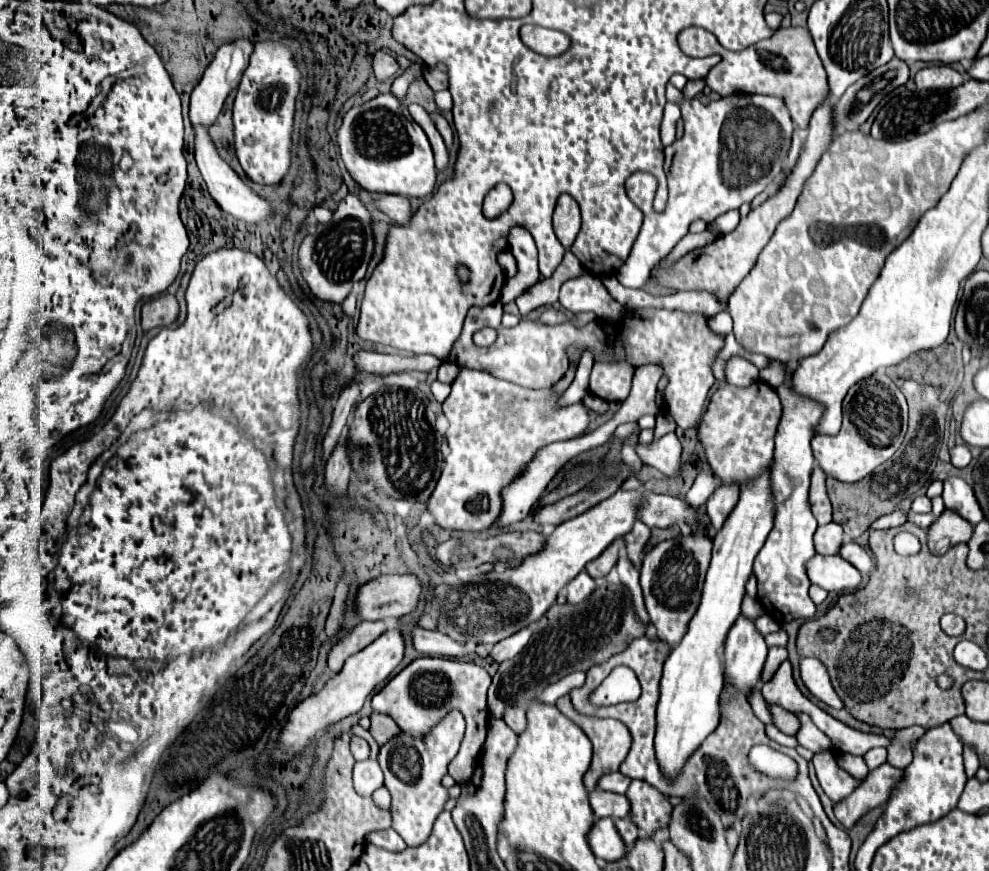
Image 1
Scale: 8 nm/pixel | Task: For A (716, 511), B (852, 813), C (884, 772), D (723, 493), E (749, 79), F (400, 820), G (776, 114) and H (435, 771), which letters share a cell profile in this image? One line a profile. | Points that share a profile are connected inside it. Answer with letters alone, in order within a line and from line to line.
A D
B C
E
F H
G

